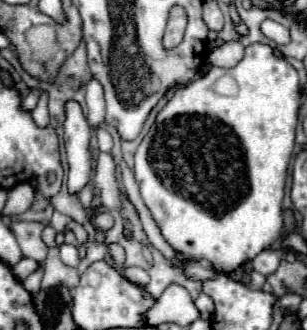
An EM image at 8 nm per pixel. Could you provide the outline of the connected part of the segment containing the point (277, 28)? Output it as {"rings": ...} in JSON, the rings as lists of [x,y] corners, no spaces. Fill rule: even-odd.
{"rings":[[[263,21],[261,31],[263,31],[269,39],[273,39],[277,45],[287,45],[287,43],[291,41],[289,31],[287,31],[283,25],[275,23],[275,21]]]}

